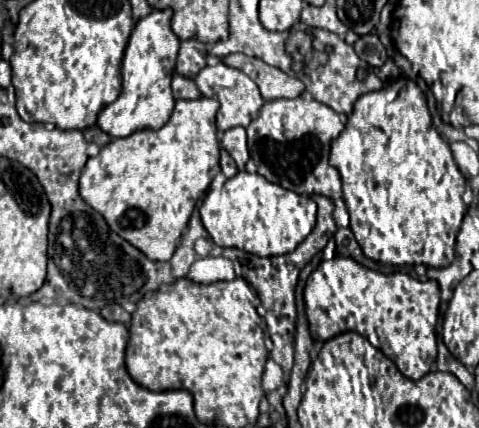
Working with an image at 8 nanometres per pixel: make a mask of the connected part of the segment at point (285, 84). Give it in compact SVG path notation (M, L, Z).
M232 53L232 55L224 57L222 61L228 67L236 67L236 69L244 71L260 87L260 93L266 101L282 99L282 97L294 99L306 91L304 83L298 77L286 75L278 67L272 67L272 65L264 63L262 59L248 57L244 53Z

